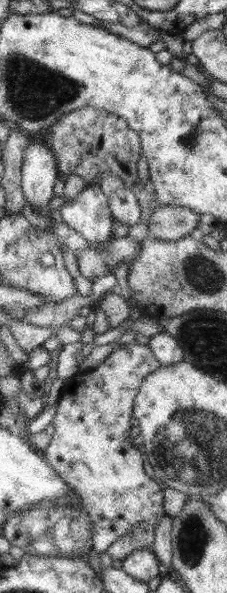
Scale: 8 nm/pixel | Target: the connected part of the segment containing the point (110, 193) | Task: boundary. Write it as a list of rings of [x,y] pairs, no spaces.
[[[105,174],[100,180],[101,190],[108,201],[112,216],[127,226],[141,222],[141,208],[133,191],[115,176]]]

